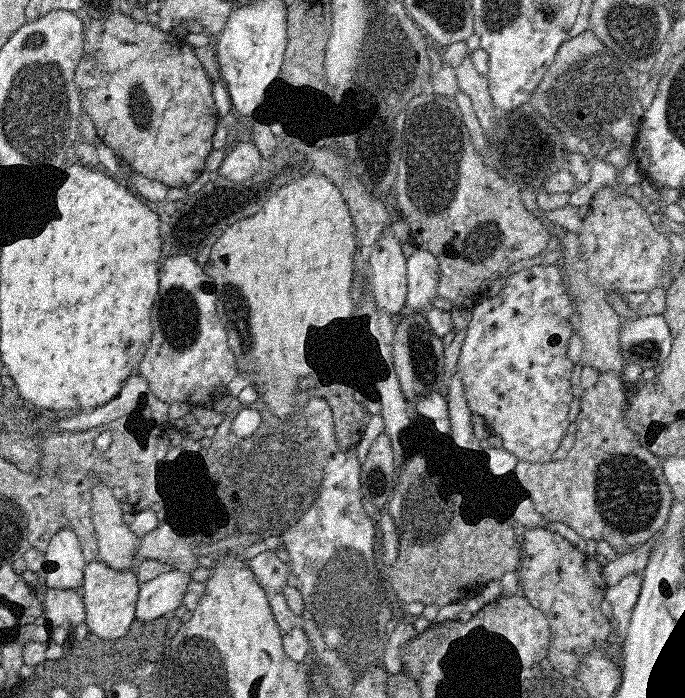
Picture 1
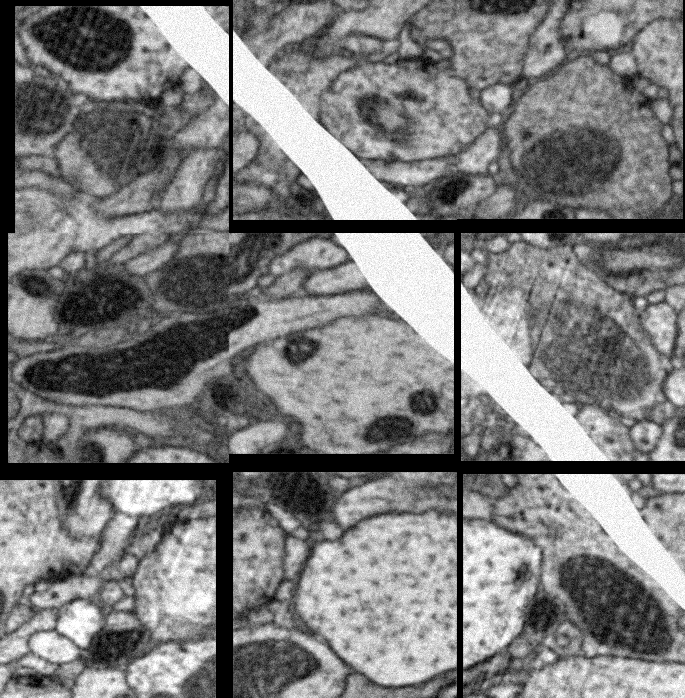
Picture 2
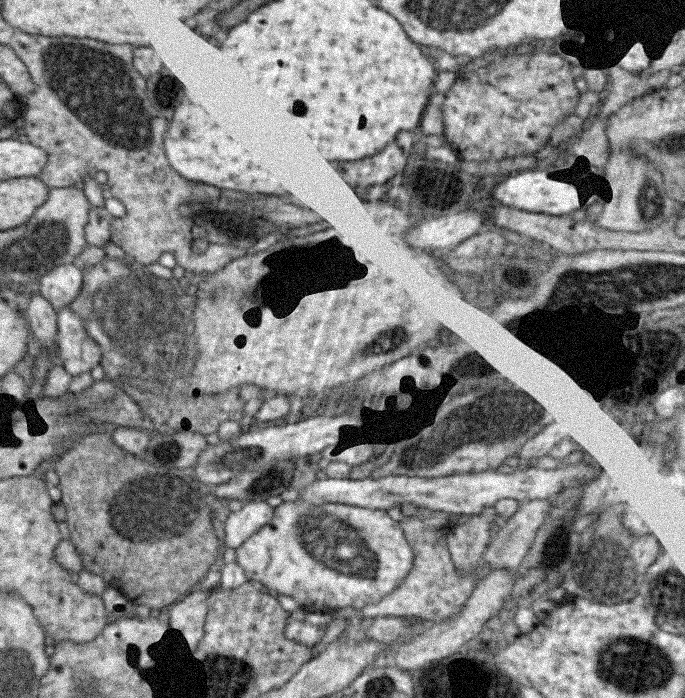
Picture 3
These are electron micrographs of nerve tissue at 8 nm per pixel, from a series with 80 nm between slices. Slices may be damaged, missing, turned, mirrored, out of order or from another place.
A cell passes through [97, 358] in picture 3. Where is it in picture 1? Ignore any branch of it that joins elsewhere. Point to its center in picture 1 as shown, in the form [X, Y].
[270, 572]

